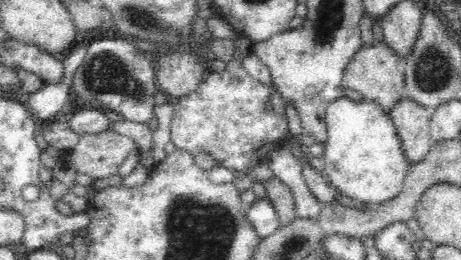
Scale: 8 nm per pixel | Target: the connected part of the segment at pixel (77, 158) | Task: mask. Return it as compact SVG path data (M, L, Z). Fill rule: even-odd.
M113 129L96 132L77 132L75 145L68 150L62 149L57 157L58 164L67 166L71 172L88 175L93 181L107 179L118 174L121 165L133 150L134 141Z

